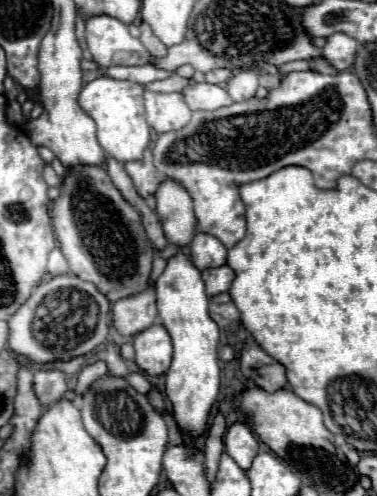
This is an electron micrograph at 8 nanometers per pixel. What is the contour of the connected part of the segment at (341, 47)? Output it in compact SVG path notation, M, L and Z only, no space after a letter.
M334 34L332 38L328 38L326 46L322 48L322 54L332 66L336 66L338 70L346 70L354 64L356 48L358 42L354 38L348 38L348 34Z

